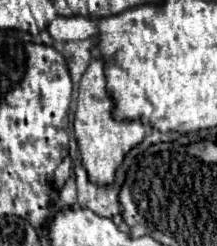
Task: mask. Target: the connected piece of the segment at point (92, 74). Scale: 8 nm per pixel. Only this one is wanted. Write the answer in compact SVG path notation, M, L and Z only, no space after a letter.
M94 58L82 76L80 82L80 96L78 108L74 116L74 132L78 138L78 148L82 154L82 166L88 172L90 182L98 186L114 184L116 170L122 164L124 156L144 140L144 126L140 122L116 122L110 114L112 100L106 92L106 78L104 78L104 64L100 58Z

